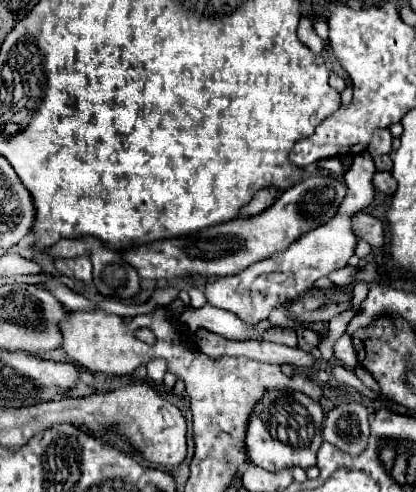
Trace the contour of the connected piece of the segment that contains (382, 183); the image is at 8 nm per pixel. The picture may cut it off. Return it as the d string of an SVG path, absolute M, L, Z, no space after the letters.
M379 171L379 173L375 173L375 175L373 175L373 185L375 185L377 191L381 191L381 193L385 193L385 195L391 195L391 193L397 189L397 183L395 183L395 179L391 177L389 171Z

